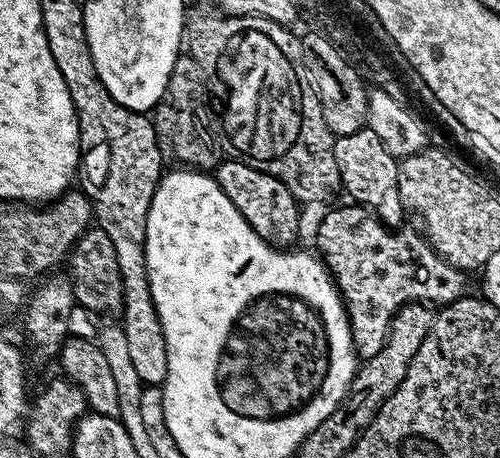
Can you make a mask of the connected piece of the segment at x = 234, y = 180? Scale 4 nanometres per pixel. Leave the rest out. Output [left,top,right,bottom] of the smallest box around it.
[213,158,299,249]

